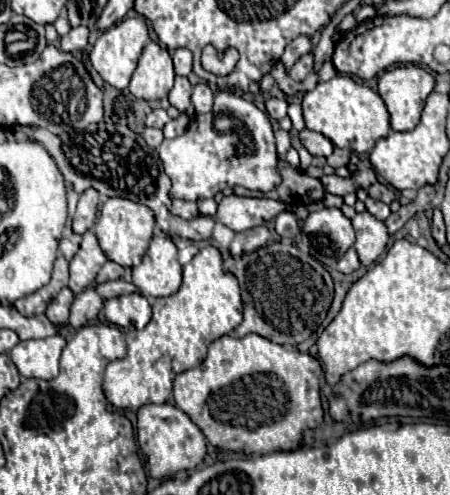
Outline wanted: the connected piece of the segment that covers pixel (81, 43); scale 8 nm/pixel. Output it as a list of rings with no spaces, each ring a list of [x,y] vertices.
[[[72,27],[64,37],[60,37],[60,49],[68,53],[78,53],[88,47],[88,27]]]

